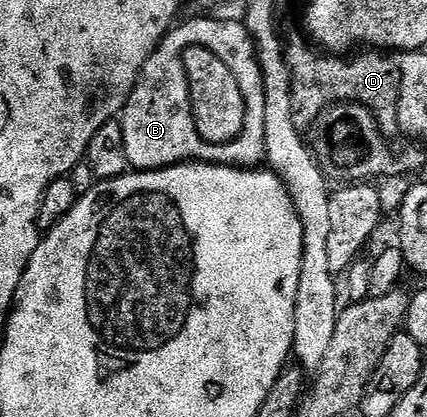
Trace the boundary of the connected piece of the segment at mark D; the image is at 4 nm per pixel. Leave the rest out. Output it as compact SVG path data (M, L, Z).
M304 34L301 35L286 38L283 43L287 69L291 69L291 121L295 121L295 129L305 133L316 127L321 114L335 103L358 103L373 114L384 135L396 136L399 131L400 66L377 49L365 49L357 53L362 55L352 57L322 53Z

